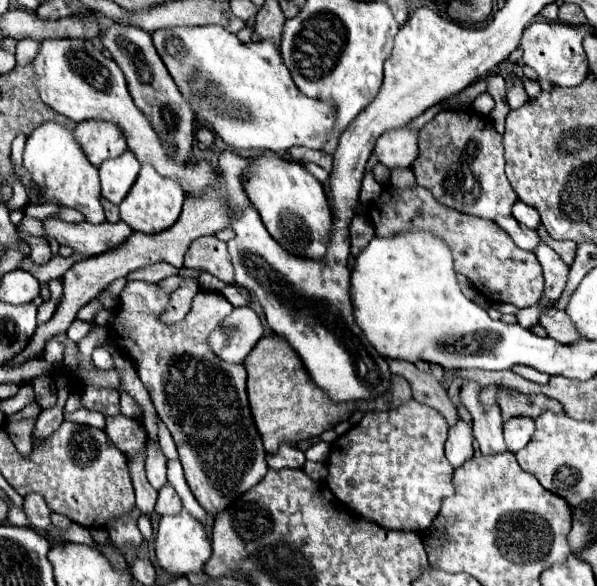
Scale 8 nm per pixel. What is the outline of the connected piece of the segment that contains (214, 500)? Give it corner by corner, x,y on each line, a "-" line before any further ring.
128,282
120,294
120,308
116,312
118,316
110,326
112,344
132,358
136,372
154,402
158,416
168,426
176,442
186,482
192,494
204,506
206,512
216,514
218,510
226,508
232,500
248,492
254,484
258,484
268,470
262,436
252,420
250,402
246,394
246,368
244,364
230,364
218,358
208,340
212,330
234,310
234,306
230,306
230,302
220,292
200,290
194,296
192,308
182,322
164,324
160,316
166,312
168,304
170,294
164,292
158,284

